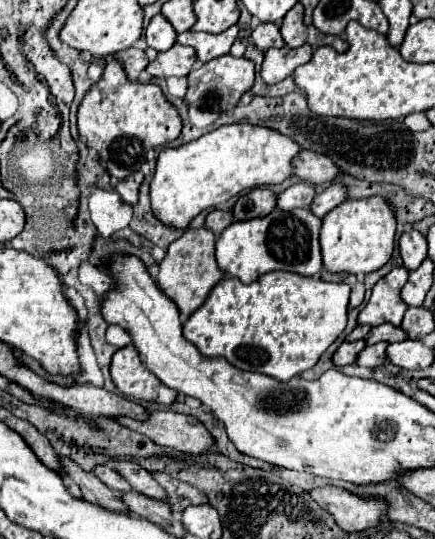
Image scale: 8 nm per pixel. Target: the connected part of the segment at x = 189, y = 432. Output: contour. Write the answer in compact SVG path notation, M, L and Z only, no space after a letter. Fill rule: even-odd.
M150 411L150 419L144 421L136 421L130 417L118 417L114 421L146 435L158 445L172 447L190 455L200 455L214 443L212 435L196 417L174 411Z

